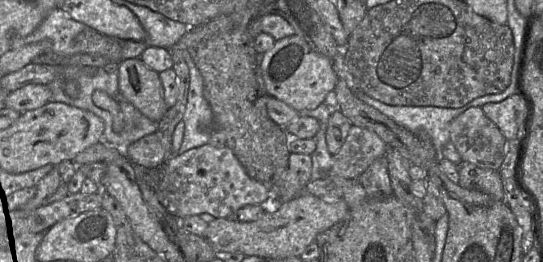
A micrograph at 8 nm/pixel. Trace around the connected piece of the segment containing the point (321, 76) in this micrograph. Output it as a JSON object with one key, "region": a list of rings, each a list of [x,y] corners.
{"region":[[[293,35],[275,41],[274,46],[259,59],[264,92],[289,105],[297,112],[314,110],[334,91],[339,78],[331,61],[315,52],[300,36]]]}

